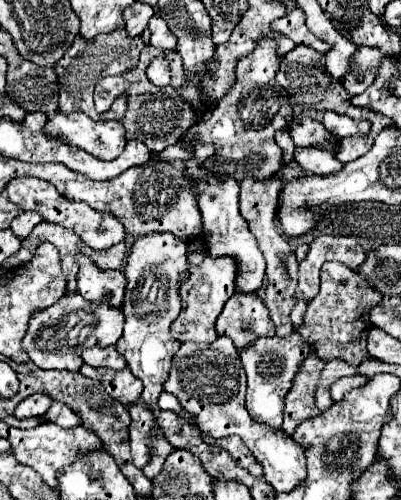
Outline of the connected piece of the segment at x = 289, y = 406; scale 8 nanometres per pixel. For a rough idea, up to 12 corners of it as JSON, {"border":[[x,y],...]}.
{"border":[[307,357],[285,397],[282,427],[291,435],[321,413],[313,393],[325,361]]}

